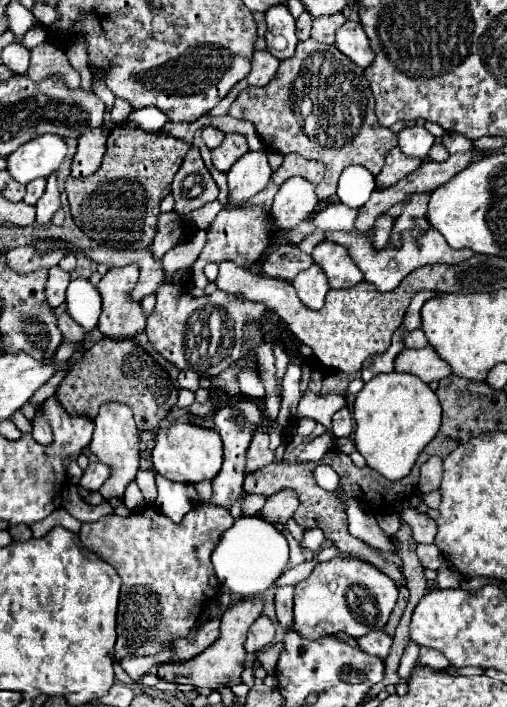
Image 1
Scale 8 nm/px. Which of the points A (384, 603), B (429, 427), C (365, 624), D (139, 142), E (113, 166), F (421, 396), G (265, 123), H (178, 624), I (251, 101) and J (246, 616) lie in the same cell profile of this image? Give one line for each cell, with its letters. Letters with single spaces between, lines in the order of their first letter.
A C
B F
D E
G I
H
J

